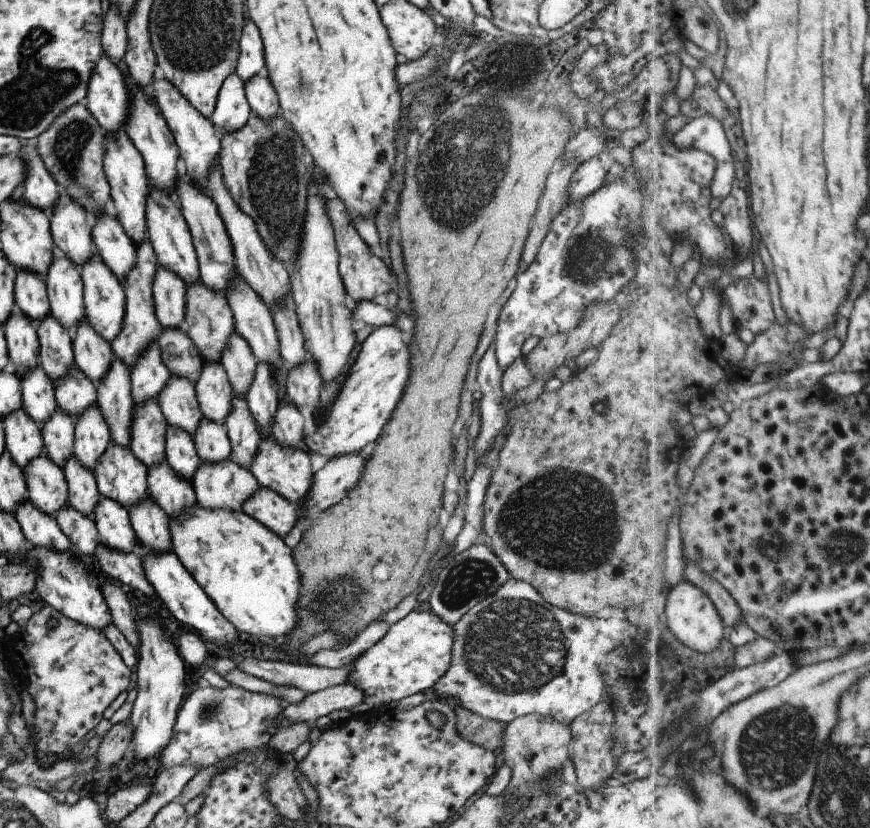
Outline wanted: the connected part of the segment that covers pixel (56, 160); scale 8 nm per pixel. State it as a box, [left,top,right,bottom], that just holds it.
[34,102,110,227]

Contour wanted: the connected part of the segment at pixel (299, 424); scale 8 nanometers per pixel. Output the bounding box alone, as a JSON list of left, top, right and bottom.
[270,401,303,449]

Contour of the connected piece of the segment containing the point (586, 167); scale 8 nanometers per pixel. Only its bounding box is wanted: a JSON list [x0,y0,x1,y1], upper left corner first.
[566,157,607,202]

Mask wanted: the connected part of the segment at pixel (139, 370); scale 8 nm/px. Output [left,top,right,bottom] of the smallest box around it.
[130,341,170,405]

